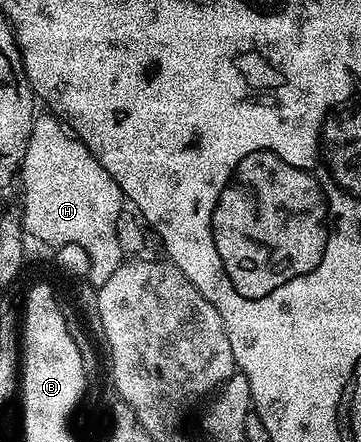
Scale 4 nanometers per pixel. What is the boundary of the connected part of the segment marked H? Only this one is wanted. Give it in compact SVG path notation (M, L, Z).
M38 126L35 133L29 136L29 146L19 172L23 230L55 248L73 244L85 249L93 269L117 267L125 257L116 231L117 221L125 209L125 194L121 192L111 173L103 169L96 155L89 152L89 146L72 133L65 133L61 138L62 128L57 127Z

